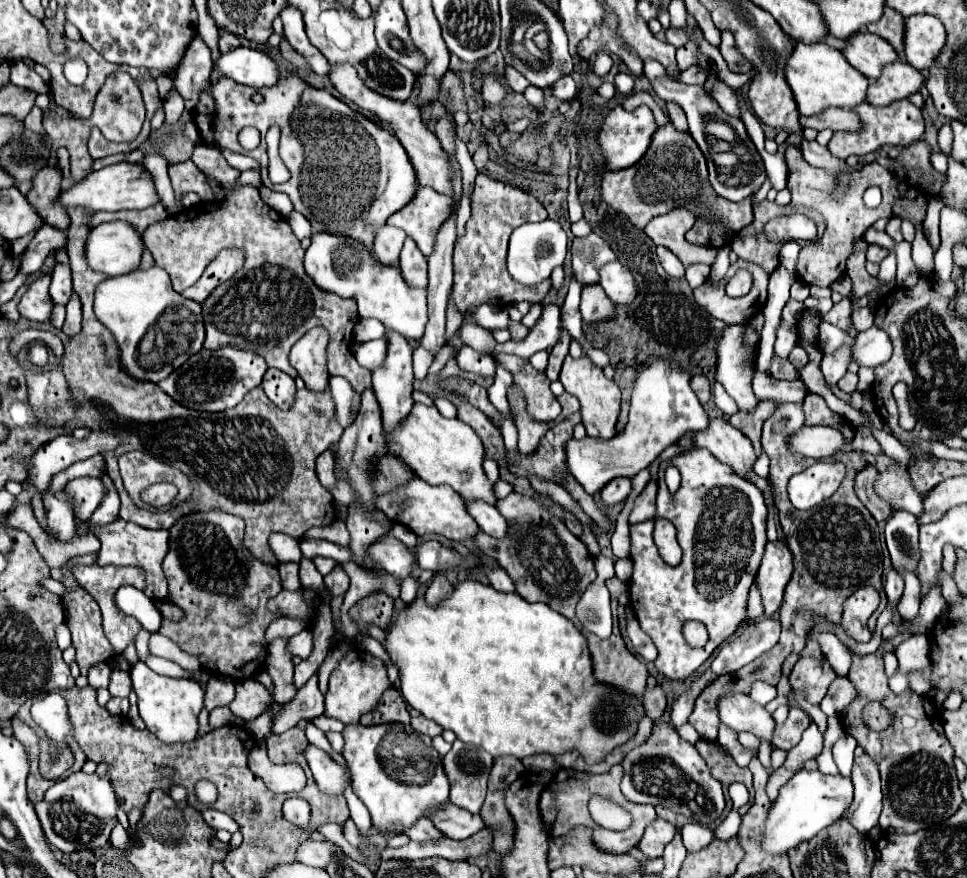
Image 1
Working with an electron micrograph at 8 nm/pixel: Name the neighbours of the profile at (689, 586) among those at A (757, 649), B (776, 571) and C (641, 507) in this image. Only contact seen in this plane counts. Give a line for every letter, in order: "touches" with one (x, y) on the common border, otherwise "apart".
A: touches (731, 635)
B: touches (760, 563)
C: touches (655, 509)

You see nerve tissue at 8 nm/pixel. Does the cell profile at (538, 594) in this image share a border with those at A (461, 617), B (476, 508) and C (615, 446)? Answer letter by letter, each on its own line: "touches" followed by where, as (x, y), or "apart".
A: touches (546, 605)
B: touches (506, 525)
C: apart

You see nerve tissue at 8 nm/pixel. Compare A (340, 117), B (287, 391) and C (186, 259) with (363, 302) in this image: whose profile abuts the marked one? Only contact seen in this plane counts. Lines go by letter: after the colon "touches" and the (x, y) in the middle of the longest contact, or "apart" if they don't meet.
A: touches (349, 238)
B: apart
C: touches (326, 290)

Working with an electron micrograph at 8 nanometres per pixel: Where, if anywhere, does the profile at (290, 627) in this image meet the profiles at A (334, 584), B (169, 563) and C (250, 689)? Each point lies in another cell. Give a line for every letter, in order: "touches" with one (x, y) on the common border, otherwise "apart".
A: apart
B: touches (266, 630)
C: apart

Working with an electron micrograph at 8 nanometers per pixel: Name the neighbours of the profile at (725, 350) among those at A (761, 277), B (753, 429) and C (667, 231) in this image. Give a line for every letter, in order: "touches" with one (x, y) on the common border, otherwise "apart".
A: touches (735, 323)
B: touches (749, 410)
C: apart

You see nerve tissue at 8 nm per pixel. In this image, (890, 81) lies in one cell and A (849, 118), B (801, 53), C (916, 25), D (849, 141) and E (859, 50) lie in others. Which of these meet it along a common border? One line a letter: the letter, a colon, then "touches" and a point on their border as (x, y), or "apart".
A: apart
B: touches (867, 90)
C: touches (912, 66)
D: touches (885, 105)
E: touches (882, 68)

